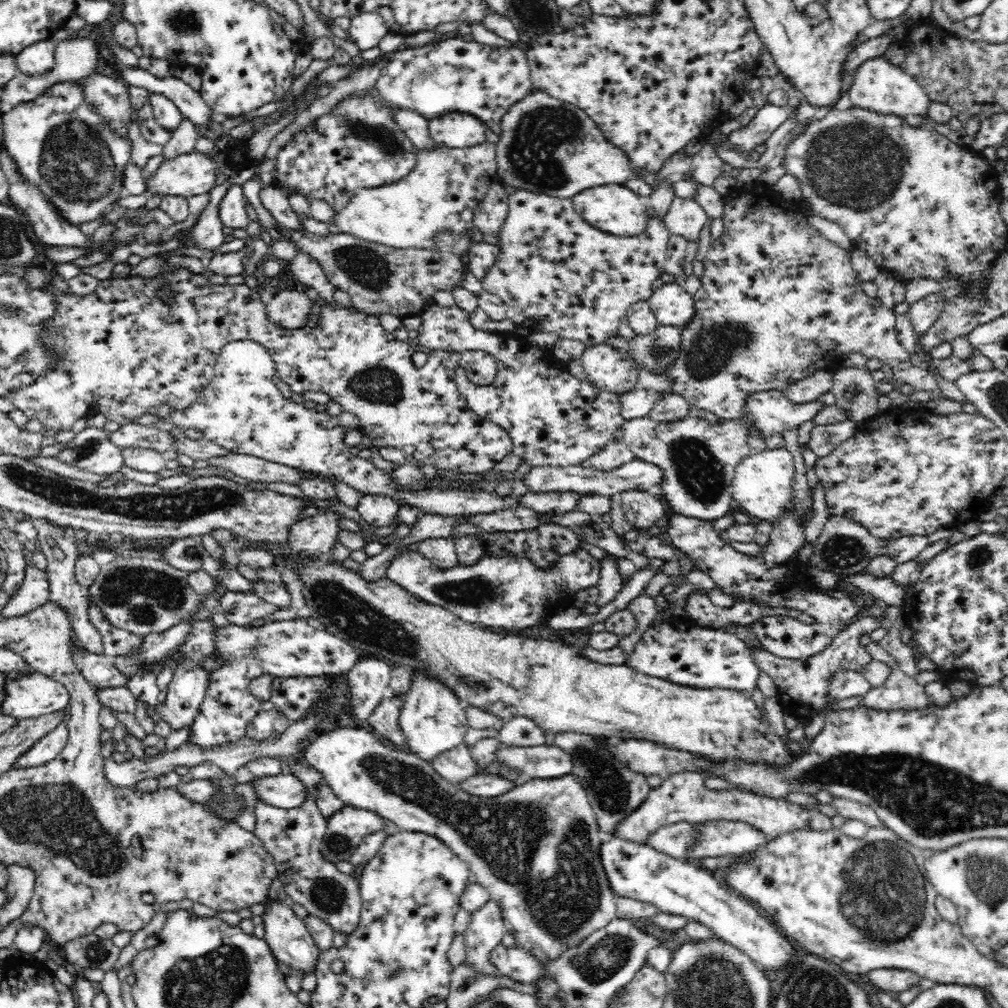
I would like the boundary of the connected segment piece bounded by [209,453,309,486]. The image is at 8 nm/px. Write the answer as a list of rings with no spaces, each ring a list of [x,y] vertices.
[[[228,453],[226,456],[209,459],[212,466],[222,466],[230,474],[250,482],[302,484],[309,474],[305,471],[270,462],[255,456]]]

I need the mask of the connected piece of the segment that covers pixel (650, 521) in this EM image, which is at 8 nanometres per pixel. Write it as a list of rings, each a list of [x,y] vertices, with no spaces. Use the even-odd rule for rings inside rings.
[[[628,490],[618,496],[626,519],[634,529],[644,531],[666,515],[662,500],[640,490]]]

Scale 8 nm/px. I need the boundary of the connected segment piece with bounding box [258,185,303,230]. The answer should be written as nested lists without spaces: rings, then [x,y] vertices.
[[[264,186],[259,190],[258,197],[264,208],[273,216],[277,224],[292,230],[303,230],[297,213],[292,209],[288,196],[275,186]]]

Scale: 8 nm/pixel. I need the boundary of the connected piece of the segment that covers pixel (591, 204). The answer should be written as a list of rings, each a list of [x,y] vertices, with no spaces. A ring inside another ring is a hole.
[[[606,184],[584,190],[572,198],[576,212],[592,226],[620,237],[631,237],[643,233],[652,216],[647,200],[626,185]]]

